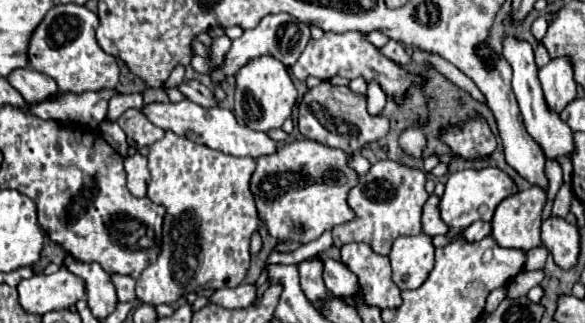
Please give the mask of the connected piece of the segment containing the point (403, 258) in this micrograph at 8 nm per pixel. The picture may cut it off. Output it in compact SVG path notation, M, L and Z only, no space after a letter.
M428 234L400 236L390 252L394 282L400 290L414 290L424 284L434 268L434 244Z

